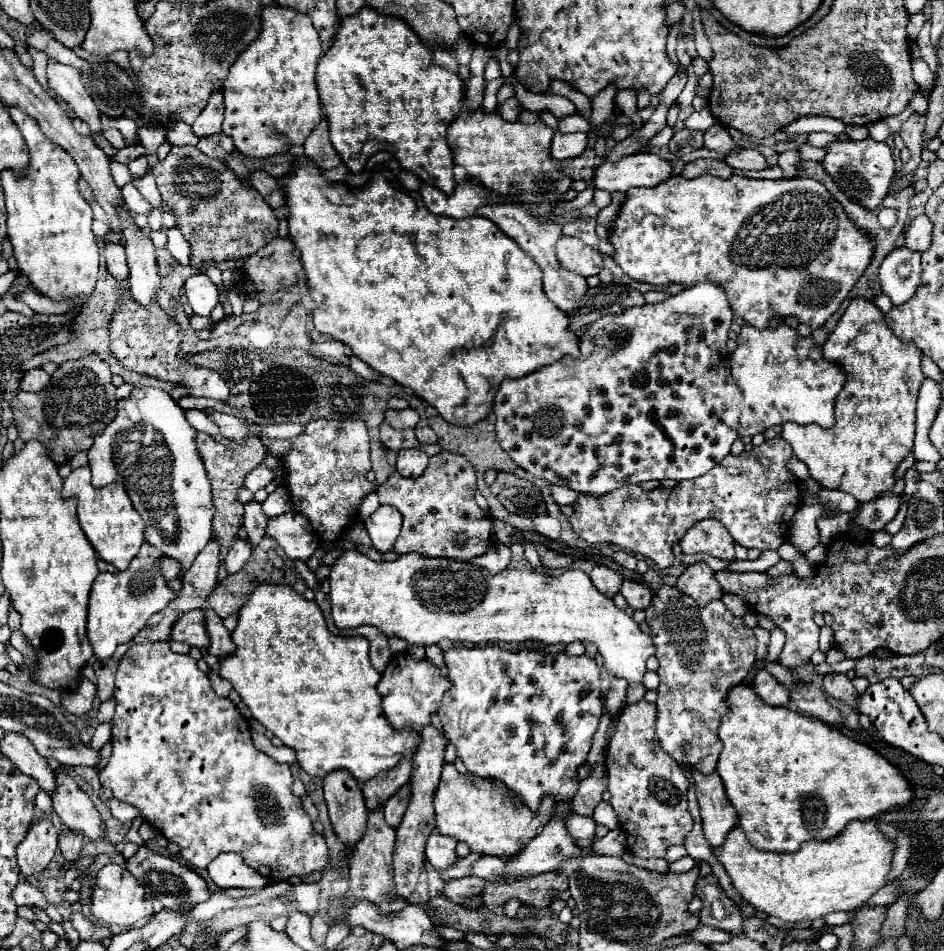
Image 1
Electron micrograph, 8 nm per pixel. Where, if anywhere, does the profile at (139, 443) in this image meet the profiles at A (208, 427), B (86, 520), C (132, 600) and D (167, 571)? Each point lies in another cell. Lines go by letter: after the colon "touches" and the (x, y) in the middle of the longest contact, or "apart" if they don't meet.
A: touches (190, 424)
B: touches (125, 492)
C: touches (155, 546)
D: touches (176, 561)

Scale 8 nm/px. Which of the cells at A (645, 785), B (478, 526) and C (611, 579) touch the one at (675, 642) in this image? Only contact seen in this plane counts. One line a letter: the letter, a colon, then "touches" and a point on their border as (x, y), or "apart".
A: touches (659, 741)
B: apart
C: apart

